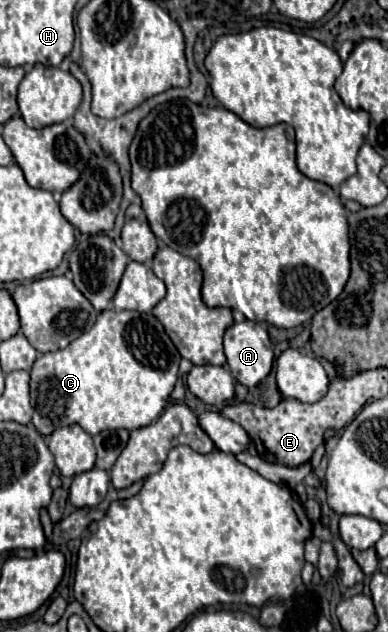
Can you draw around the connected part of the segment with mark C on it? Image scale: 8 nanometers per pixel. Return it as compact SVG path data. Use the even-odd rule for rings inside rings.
M102 311L94 327L74 339L68 347L44 353L30 369L30 399L34 407L32 423L36 431L48 437L56 427L78 423L90 435L106 429L140 429L152 423L162 411L178 379L180 353L164 333L162 323L152 313L138 311Z

